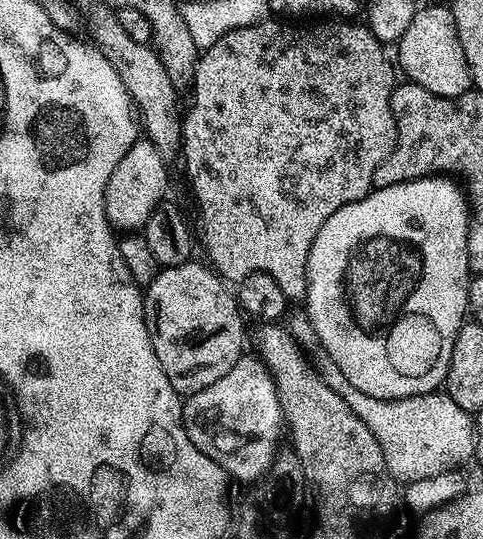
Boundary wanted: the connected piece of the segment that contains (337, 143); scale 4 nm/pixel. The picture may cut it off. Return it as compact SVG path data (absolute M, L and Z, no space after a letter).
M264 19L258 21L255 25L241 27L237 31L229 31L229 35L225 35L217 43L210 45L200 56L195 67L195 80L193 82L195 94L191 97L191 110L188 113L184 112L182 114L181 156L183 155L183 165L187 168L187 181L191 184L191 193L195 196L195 205L199 208L199 229L203 232L203 245L207 248L208 257L206 257L206 260L211 268L228 283L238 283L254 273L267 273L273 279L277 279L277 287L281 287L281 291L288 299L292 302L302 302L307 295L307 260L309 259L309 251L313 247L313 239L317 239L317 231L321 231L321 227L325 227L325 219L329 219L329 215L333 215L333 211L337 211L354 201L360 201L361 198L366 197L371 192L373 188L371 180L377 171L377 167L381 167L383 160L393 151L395 146L395 120L391 110L391 91L397 84L397 78L395 78L396 70L393 68L392 58L391 61L387 58L387 53L383 50L386 48L384 48L378 36L366 24L350 25L347 22L350 20L347 19L327 19L324 20L327 21L324 25L299 25L303 23L287 23L291 25L282 25L279 21L282 20Z

